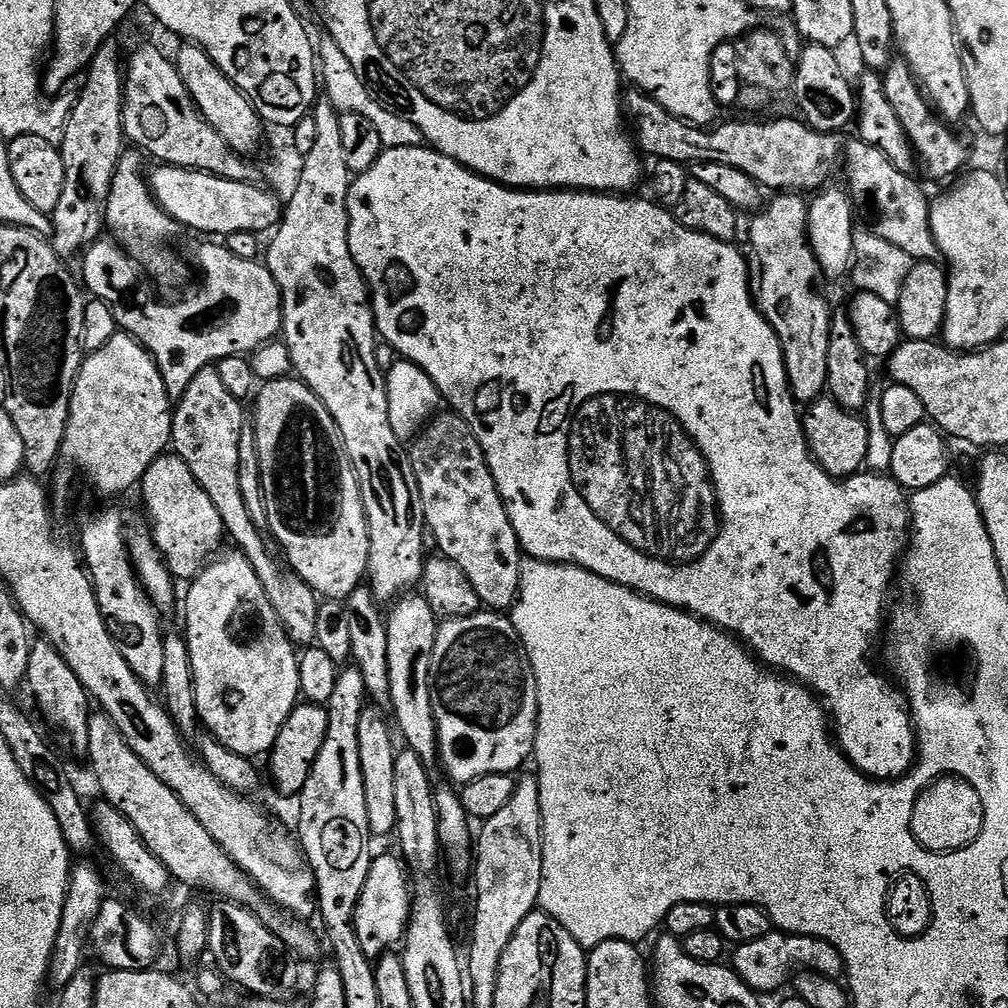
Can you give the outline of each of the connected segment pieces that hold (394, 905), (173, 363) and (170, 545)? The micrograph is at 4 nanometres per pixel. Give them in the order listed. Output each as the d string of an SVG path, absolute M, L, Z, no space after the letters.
M377 855L372 861L372 868L366 878L366 886L356 903L356 933L362 950L369 958L379 958L391 953L399 945L408 931L408 915L412 912L412 894L414 888L410 883L410 873L405 861L399 855Z
M100 238L96 243L89 245L82 256L83 287L95 299L105 300L114 314L117 329L133 336L152 355L162 374L168 398L173 402L184 397L190 382L201 370L225 360L228 356L257 352L262 345L277 339L284 327L284 303L280 297L280 287L272 277L272 271L269 270L267 263L259 259L238 258L238 254L234 254L223 243L212 243L216 244L204 244L196 252L196 264L204 271L200 285L185 300L176 300L173 304L159 300L152 293L153 285L146 279L144 269L115 240Z
M165 454L152 463L150 470L146 470L144 479L138 485L138 492L144 495L148 516L152 519L150 535L157 550L160 551L160 555L164 558L164 564L172 571L173 577L177 581L191 582L195 580L208 567L213 557L221 551L220 543L225 543L226 540L224 523L221 516L218 515L218 510L214 507L214 502L210 502L210 494L206 494L206 490L202 490L198 478L194 478L194 474L190 474L190 466L186 466L186 462L182 462L182 458L175 454Z

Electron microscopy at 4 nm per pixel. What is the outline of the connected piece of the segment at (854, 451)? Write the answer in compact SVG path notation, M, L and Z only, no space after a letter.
M821 398L807 405L802 419L808 450L828 476L846 480L865 467L870 434L863 415L847 412L836 400Z

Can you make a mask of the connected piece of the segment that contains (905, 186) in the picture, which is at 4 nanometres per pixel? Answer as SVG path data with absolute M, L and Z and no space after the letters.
M853 138L845 150L846 164L852 168L850 195L853 205L864 211L867 227L882 239L889 240L914 262L936 262L941 259L937 242L929 226L929 197L913 175L896 169L880 150L859 138Z

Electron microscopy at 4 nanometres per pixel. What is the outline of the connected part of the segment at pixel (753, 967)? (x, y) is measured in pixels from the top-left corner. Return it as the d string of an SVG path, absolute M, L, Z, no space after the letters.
M773 930L762 938L758 938L758 942L735 945L733 952L736 953L733 954L732 961L730 961L732 971L736 973L746 988L752 989L757 994L778 991L787 980L789 983L793 979L794 969L817 972L818 975L834 981L839 981L844 976L842 954L838 954L838 950L834 950L834 946L830 946L830 942L813 936Z

